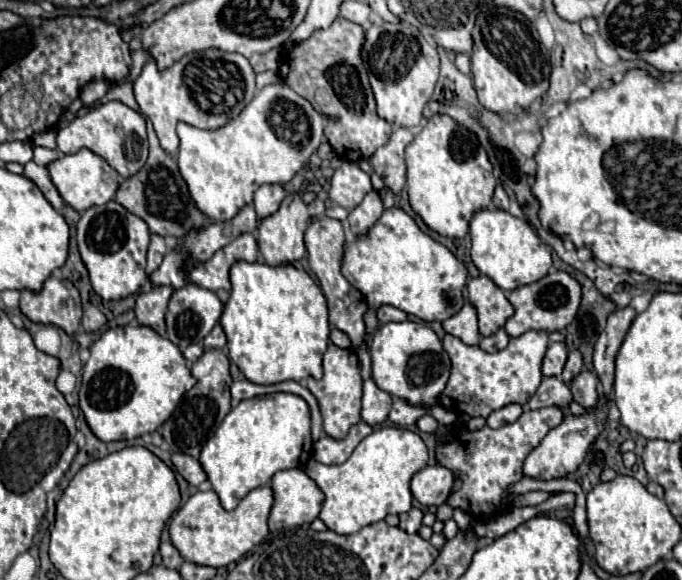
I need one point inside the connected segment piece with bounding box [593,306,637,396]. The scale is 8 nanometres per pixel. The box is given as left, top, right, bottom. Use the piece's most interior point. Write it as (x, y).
(610, 340)

